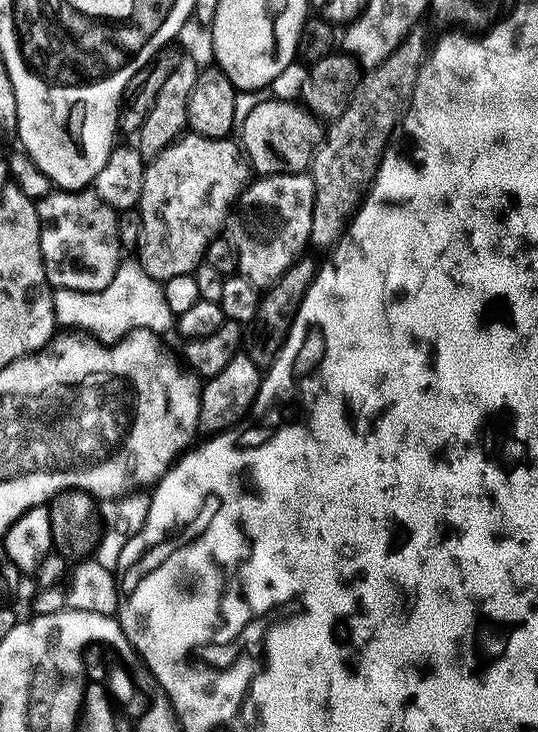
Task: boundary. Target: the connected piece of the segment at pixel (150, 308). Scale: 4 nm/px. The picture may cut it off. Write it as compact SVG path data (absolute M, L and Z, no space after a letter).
M136 258L121 262L110 286L93 292L58 288L52 293L52 301L56 323L61 329L85 333L106 345L115 344L127 332L139 328L164 334L174 324L170 306L166 306L166 294L161 281L152 278Z

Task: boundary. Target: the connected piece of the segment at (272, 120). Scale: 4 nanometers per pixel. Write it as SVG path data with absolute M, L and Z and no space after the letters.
M264 100L261 104L256 104L249 110L248 117L245 120L243 117L238 128L238 140L253 169L261 168L259 171L264 174L302 172L311 165L312 155L320 147L322 128L320 132L319 123L321 124L321 121L303 103L291 104L288 100Z

